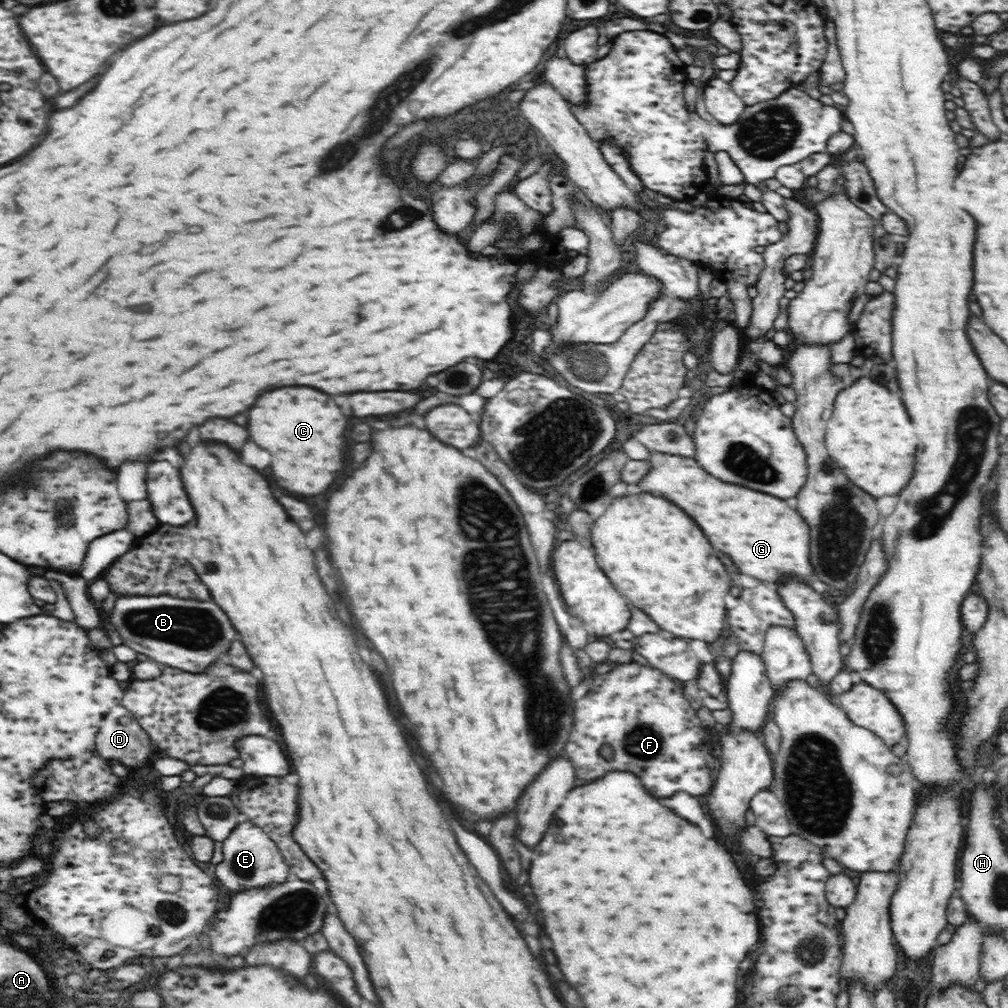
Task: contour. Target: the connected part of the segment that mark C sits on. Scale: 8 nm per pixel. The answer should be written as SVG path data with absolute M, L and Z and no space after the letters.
M288 386L262 394L250 408L250 438L272 454L272 474L284 480L280 486L304 494L318 496L326 492L346 468L346 426L348 418L340 412L334 398L308 386Z

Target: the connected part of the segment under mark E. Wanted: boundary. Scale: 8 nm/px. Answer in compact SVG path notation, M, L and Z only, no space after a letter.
M252 821L238 823L236 828L223 840L223 859L216 864L214 877L226 888L234 892L242 892L248 888L266 888L267 885L286 882L290 877L288 865L276 843Z

